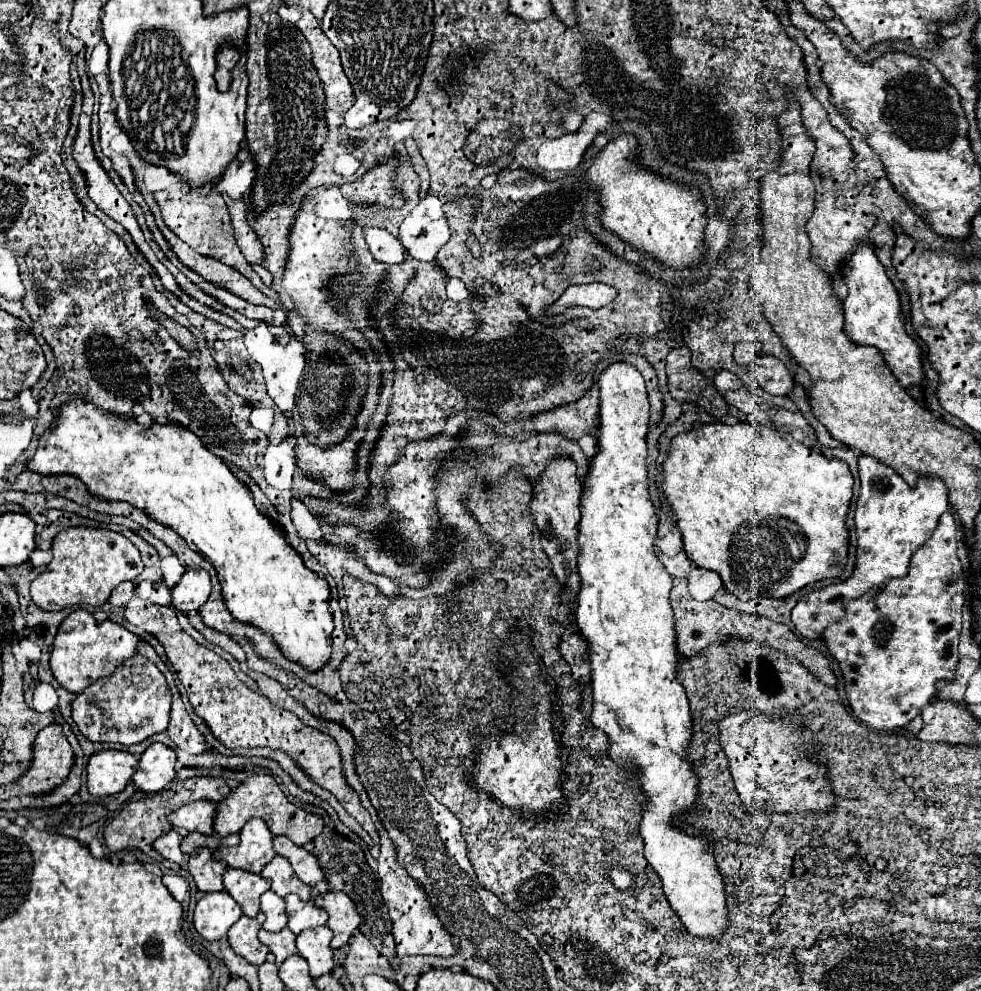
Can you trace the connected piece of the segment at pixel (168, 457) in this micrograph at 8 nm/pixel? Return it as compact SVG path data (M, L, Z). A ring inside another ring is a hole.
M81 397L59 405L55 417L57 423L41 437L35 455L27 461L27 469L39 475L79 477L95 497L103 501L125 501L143 509L157 523L175 529L195 553L215 567L221 583L221 597L235 621L261 629L289 661L295 661L309 671L327 665L333 633L329 583L303 565L299 553L285 541L281 531L255 507L247 485L241 483L225 461L215 457L193 431L175 423L153 423L151 427L143 427L131 417L111 415Z

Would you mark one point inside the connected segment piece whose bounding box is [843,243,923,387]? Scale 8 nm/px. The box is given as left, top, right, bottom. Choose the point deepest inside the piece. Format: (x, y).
(873, 316)

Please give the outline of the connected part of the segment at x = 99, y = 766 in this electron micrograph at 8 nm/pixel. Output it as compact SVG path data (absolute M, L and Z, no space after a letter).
M99 751L87 763L87 787L93 797L111 797L121 793L133 773L137 771L137 757L127 751Z

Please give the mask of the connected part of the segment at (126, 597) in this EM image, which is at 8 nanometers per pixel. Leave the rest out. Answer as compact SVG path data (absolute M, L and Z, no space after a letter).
M131 581L119 583L119 585L111 591L109 603L111 603L111 605L121 605L121 607L125 607L125 605L131 601L131 597L133 597L133 589L135 589L135 585L133 585Z

